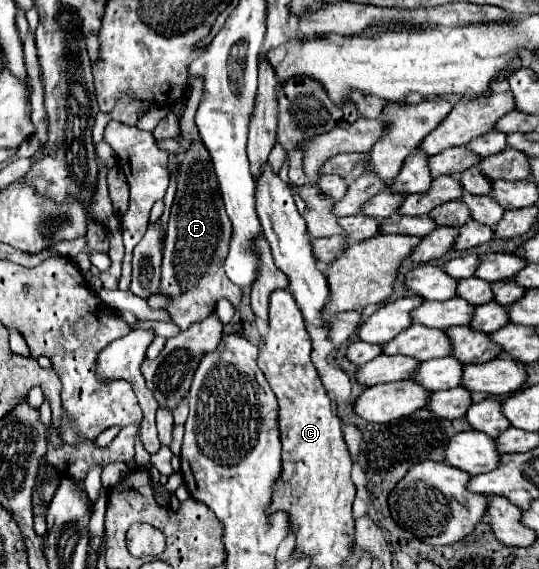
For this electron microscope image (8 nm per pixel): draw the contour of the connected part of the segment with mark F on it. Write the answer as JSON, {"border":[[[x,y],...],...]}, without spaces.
{"border":[[[203,143],[189,145],[177,177],[177,195],[169,217],[161,275],[161,291],[171,297],[167,311],[171,321],[183,331],[189,329],[189,325],[209,317],[219,299],[227,299],[235,309],[241,305],[241,287],[233,285],[223,269],[229,239],[231,221],[223,209],[211,157]]]}

